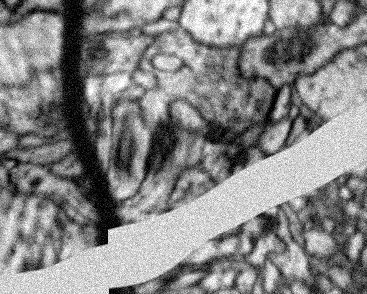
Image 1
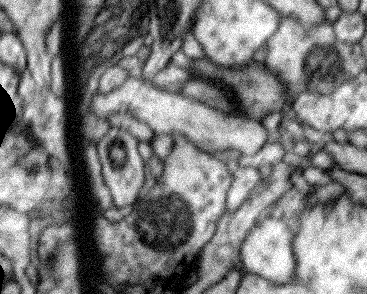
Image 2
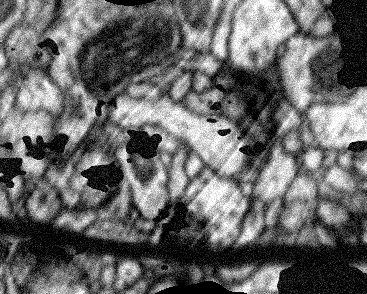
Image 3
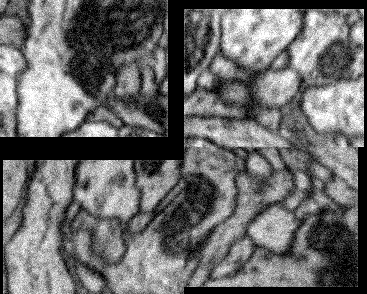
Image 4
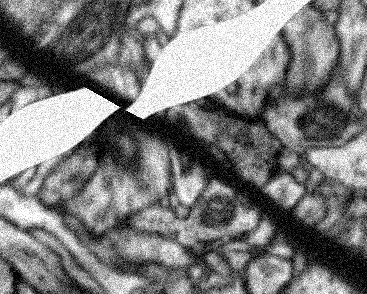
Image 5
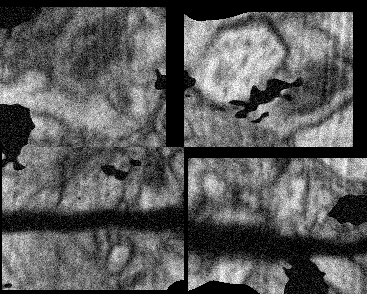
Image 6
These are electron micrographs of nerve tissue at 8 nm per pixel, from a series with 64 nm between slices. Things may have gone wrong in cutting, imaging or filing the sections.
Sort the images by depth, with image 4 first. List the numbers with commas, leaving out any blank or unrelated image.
4, 2, 3, 5, 6, 1

